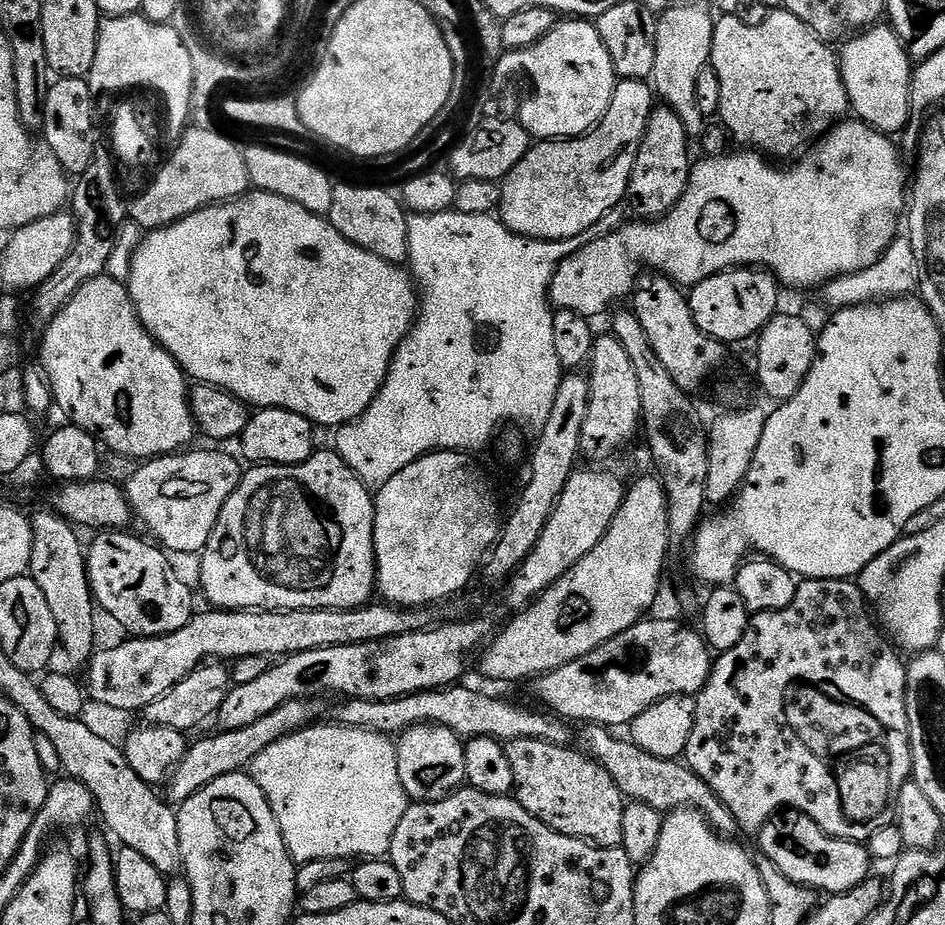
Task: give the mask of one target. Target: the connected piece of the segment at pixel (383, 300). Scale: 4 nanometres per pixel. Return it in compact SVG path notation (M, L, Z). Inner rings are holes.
M259 190L249 191L247 194L239 196L237 200L230 200L222 204L212 204L209 208L199 208L194 214L190 214L173 224L167 224L165 228L149 231L139 241L139 244L135 246L135 252L132 255L132 268L129 270L126 283L130 298L136 307L138 318L144 324L144 329L179 362L185 376L201 384L213 384L219 388L224 388L253 409L281 408L282 410L290 410L294 414L302 414L302 418L306 418L314 426L320 427L321 424L322 427L333 428L333 430L339 429L351 420L357 420L370 406L370 402L374 402L374 398L378 394L380 387L384 385L384 379L392 365L393 354L398 350L400 343L408 337L408 332L412 329L412 325L415 324L418 315L418 289L411 275L401 265L386 262L382 258L378 258L378 254L370 254L370 250L362 250L362 246L354 246L354 242L350 242L342 234L338 234L338 230L333 226L331 220L322 216L315 216L310 210L298 206L298 202L290 202L278 194L270 194Z

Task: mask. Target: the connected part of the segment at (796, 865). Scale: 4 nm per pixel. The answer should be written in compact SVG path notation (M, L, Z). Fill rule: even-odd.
M788 810L781 811L760 827L758 839L759 855L774 862L774 866L778 866L780 873L790 878L790 882L821 893L824 891L824 894L837 896L854 890L854 886L869 879L871 872L868 871L874 867L872 855L861 841L834 838L822 831L810 817Z

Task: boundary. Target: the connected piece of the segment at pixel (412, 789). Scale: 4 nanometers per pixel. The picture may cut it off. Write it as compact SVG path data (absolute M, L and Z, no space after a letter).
M415 724L399 733L395 741L398 778L402 778L402 786L409 801L440 800L465 783L464 745L465 741L461 737L440 724Z

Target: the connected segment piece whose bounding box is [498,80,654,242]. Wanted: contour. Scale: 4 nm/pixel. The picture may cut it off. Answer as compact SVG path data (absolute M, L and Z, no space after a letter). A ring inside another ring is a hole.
M620 80L614 90L614 98L591 132L566 140L546 140L529 147L527 154L510 170L502 181L500 190L499 219L510 231L529 240L575 241L575 236L592 228L611 208L625 203L628 196L628 183L634 170L634 162L640 153L642 138L646 134L648 120L654 107L654 88L642 80Z

